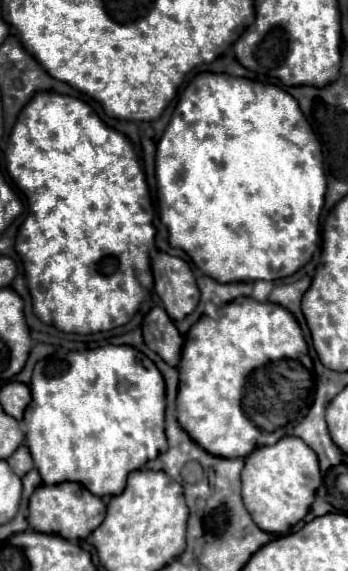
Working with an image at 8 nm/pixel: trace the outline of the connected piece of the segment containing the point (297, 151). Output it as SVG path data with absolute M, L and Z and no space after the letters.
M199 73L195 75L189 85L185 87L179 105L175 107L173 119L169 121L155 155L155 171L157 171L157 199L159 199L159 213L161 221L169 231L169 243L173 247L181 247L191 261L211 279L219 283L231 283L231 281L275 281L287 275L293 275L297 269L301 269L319 247L320 240L320 215L323 209L323 199L327 188L326 173L323 167L323 155L321 145L317 143L317 137L313 135L313 129L309 127L309 121L301 113L297 101L281 91L275 85L257 83L245 77L233 77L227 73Z

